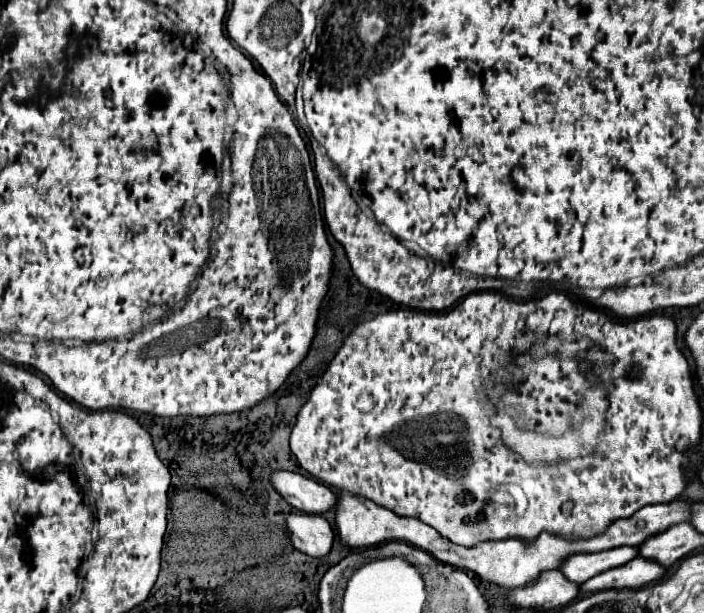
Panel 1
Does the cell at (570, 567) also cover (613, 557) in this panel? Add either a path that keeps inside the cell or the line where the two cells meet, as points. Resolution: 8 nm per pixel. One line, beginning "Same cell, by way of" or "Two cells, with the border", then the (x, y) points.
Same cell, by way of (591, 562)

